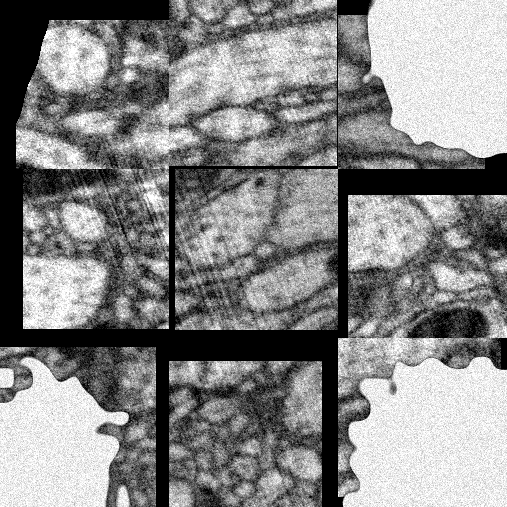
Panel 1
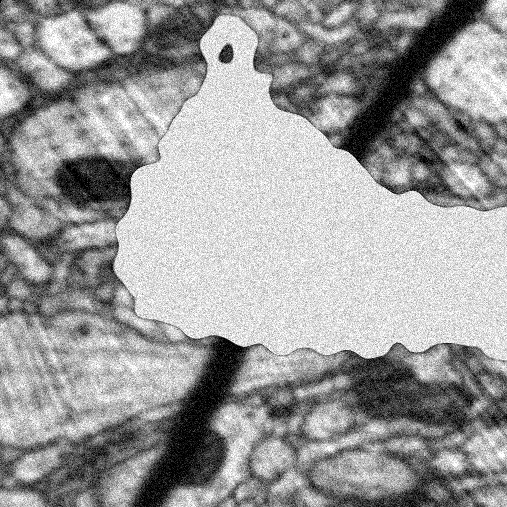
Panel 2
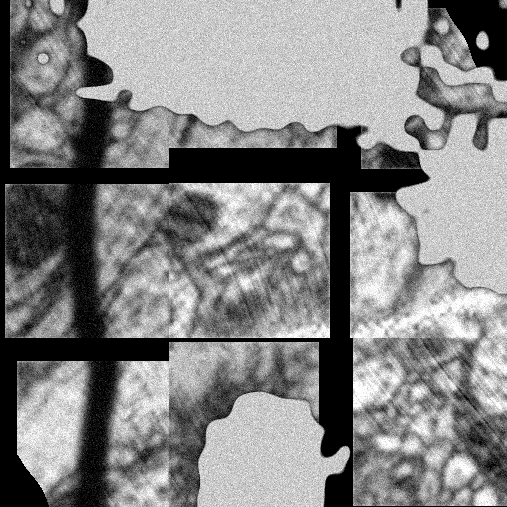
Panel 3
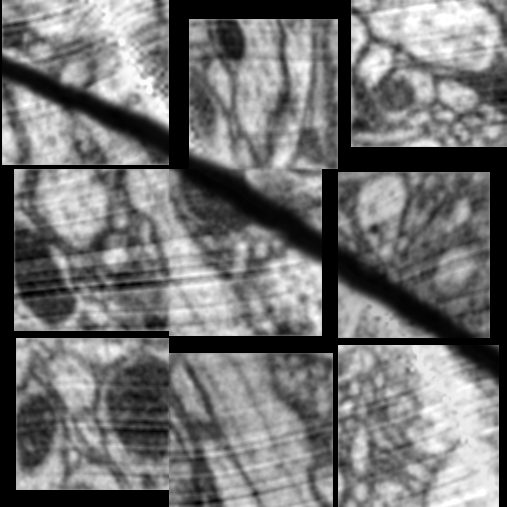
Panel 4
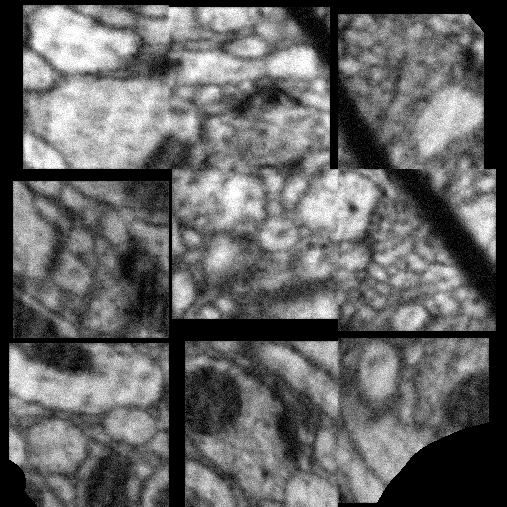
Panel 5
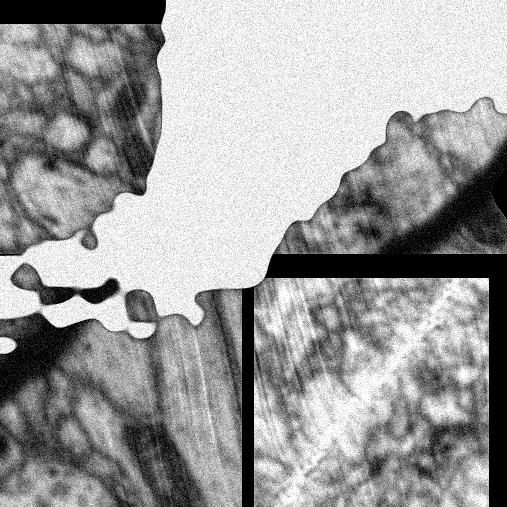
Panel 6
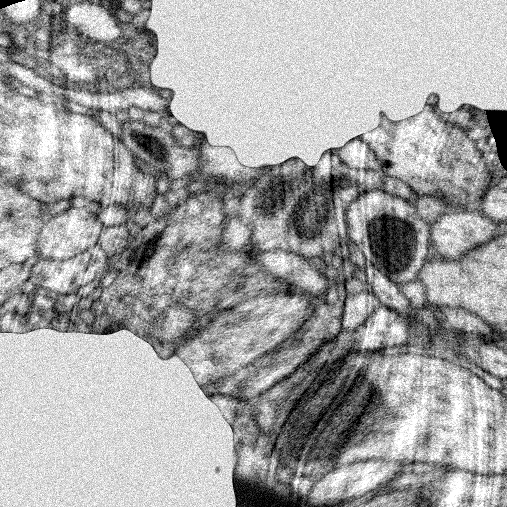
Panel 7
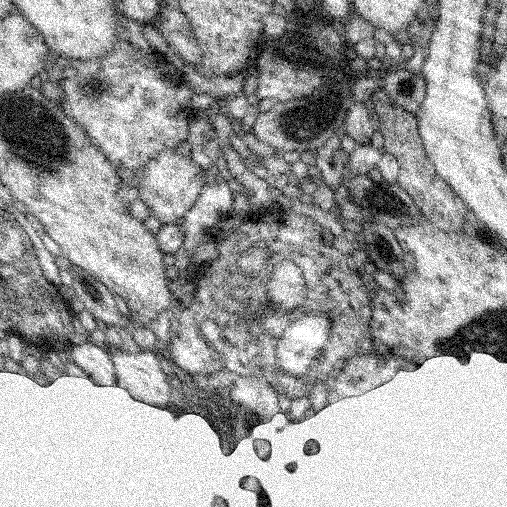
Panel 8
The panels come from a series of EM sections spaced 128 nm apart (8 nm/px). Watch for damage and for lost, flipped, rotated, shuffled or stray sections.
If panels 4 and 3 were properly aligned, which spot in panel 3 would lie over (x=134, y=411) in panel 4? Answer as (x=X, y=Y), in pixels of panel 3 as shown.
(x=32, y=208)

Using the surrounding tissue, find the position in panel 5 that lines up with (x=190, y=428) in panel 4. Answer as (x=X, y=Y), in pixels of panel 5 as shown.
(x=255, y=364)

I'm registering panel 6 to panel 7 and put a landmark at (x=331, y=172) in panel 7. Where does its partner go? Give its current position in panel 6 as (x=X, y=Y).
(x=121, y=122)

